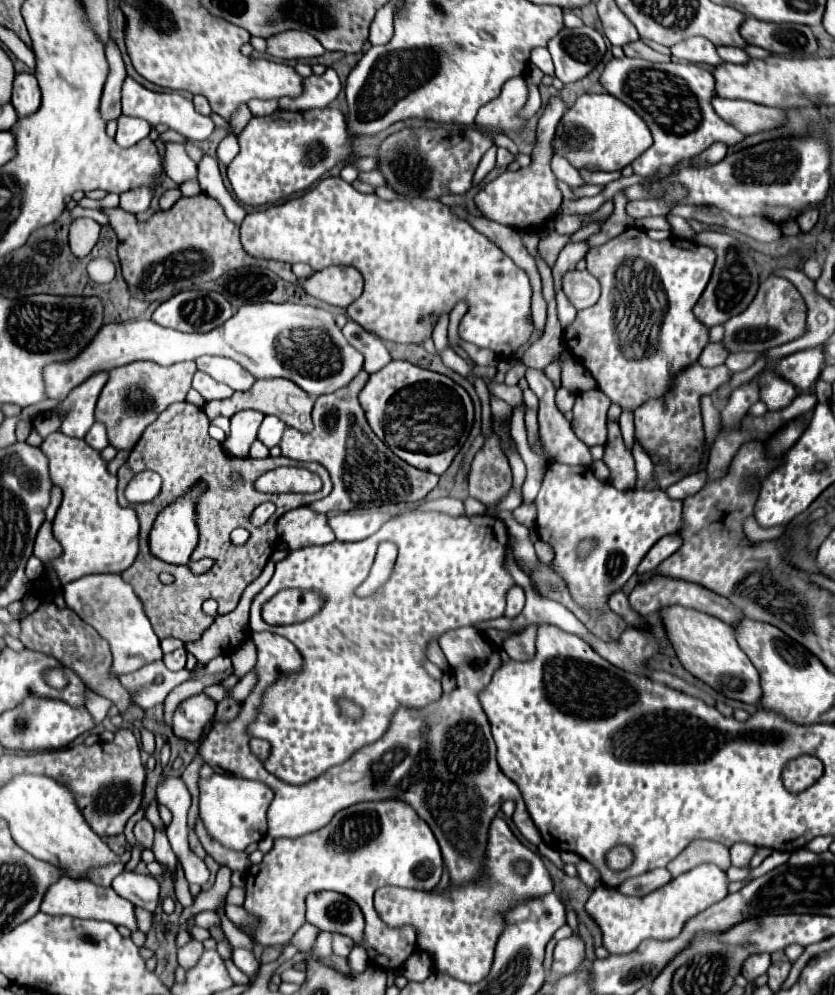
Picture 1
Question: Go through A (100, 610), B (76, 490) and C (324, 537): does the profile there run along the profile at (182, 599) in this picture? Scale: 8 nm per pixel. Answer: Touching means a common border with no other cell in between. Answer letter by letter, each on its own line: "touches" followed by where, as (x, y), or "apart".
A: touches (142, 605)
B: touches (138, 521)
C: touches (284, 514)

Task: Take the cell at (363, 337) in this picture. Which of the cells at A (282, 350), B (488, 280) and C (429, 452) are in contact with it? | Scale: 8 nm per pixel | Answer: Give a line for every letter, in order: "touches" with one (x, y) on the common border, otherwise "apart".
A: touches (354, 347)
B: touches (367, 330)
C: touches (382, 367)

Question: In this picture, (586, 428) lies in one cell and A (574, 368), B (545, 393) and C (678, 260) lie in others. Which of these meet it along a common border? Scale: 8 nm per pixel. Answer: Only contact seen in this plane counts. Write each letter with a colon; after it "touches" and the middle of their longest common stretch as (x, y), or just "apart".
A: touches (586, 390)
B: touches (577, 436)
C: touches (605, 394)

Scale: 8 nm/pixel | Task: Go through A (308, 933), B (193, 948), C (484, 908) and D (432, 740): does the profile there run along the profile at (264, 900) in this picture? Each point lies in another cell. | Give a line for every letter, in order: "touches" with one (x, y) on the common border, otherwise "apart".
A: touches (296, 931)
B: apart
C: touches (395, 885)
D: touches (377, 800)

